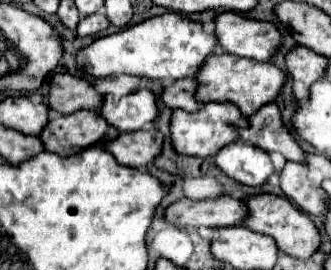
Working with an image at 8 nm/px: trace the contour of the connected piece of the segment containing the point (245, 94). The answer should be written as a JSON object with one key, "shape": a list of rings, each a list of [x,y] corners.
{"shape":[[[209,55],[203,65],[197,69],[195,73],[195,81],[197,81],[197,93],[195,99],[201,103],[209,103],[209,101],[229,101],[235,103],[239,107],[241,113],[245,113],[245,117],[253,115],[261,105],[271,103],[275,99],[275,95],[279,93],[283,81],[285,81],[285,73],[281,69],[277,69],[273,63],[261,63],[261,61],[249,61],[249,59],[241,59],[235,55]]]}

